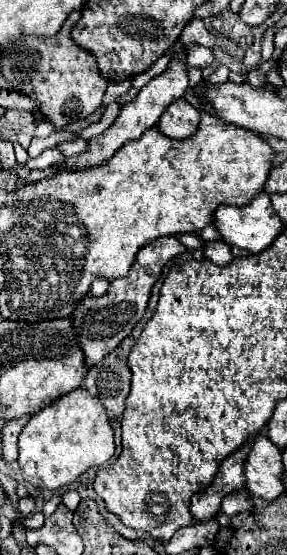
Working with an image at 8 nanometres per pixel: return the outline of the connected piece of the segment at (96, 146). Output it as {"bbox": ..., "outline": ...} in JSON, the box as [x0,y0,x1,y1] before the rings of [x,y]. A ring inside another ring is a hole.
{"bbox":[63,59,189,169],"outline":[[[173,59],[161,75],[157,75],[155,79],[151,79],[151,81],[139,91],[139,95],[135,97],[135,101],[127,103],[127,105],[121,109],[121,113],[119,113],[119,117],[115,119],[115,123],[113,123],[103,135],[93,137],[93,139],[89,141],[89,147],[87,147],[85,153],[81,153],[81,155],[77,155],[77,157],[65,159],[63,165],[69,167],[69,169],[85,169],[85,167],[101,165],[103,161],[107,161],[109,157],[113,157],[113,153],[115,153],[123,143],[133,141],[133,139],[139,139],[145,129],[149,129],[149,127],[153,127],[153,125],[157,123],[157,119],[161,117],[161,113],[165,111],[165,107],[167,107],[173,99],[179,99],[179,97],[185,95],[185,91],[187,91],[187,87],[189,87],[187,69],[189,69],[187,63],[183,63],[181,59]]]}

